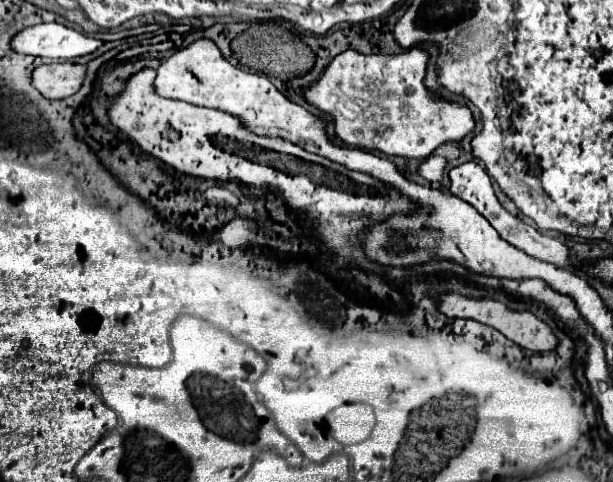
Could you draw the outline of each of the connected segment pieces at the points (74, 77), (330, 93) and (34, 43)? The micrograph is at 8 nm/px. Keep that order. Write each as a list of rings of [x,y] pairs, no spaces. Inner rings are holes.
[[[77,63],[41,65],[33,73],[33,85],[47,99],[65,99],[81,89],[85,73],[87,65],[77,65]]]
[[[409,49],[403,51],[401,55],[395,57],[383,57],[383,55],[363,55],[357,51],[345,51],[341,55],[337,55],[327,69],[323,71],[321,79],[305,91],[305,97],[309,103],[313,103],[315,107],[319,107],[321,111],[325,111],[327,115],[333,117],[335,121],[335,131],[337,137],[349,145],[349,147],[363,147],[363,149],[373,149],[373,151],[381,151],[385,155],[401,155],[401,157],[419,157],[425,159],[433,153],[435,147],[439,147],[439,135],[447,135],[443,137],[445,141],[461,141],[473,127],[473,115],[465,105],[459,103],[449,103],[444,98],[428,91],[423,85],[423,77],[425,77],[425,69],[427,69],[427,53],[423,49]],[[423,121],[431,121],[431,129],[427,129],[427,125],[423,125]]]
[[[41,23],[17,33],[11,45],[17,53],[71,61],[75,57],[93,53],[103,45],[103,41],[87,37],[73,27],[59,23]]]

